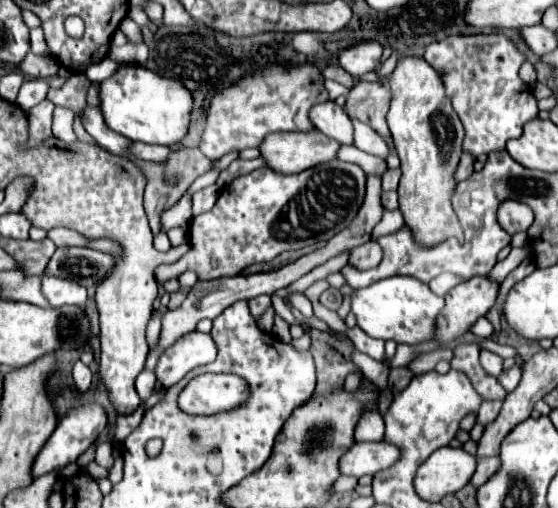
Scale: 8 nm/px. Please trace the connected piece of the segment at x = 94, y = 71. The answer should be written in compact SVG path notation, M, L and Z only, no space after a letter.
M106 57L106 59L102 59L102 63L96 63L96 67L90 67L88 71L82 71L82 73L84 73L92 83L100 83L100 81L108 79L118 67L120 67L118 61Z

